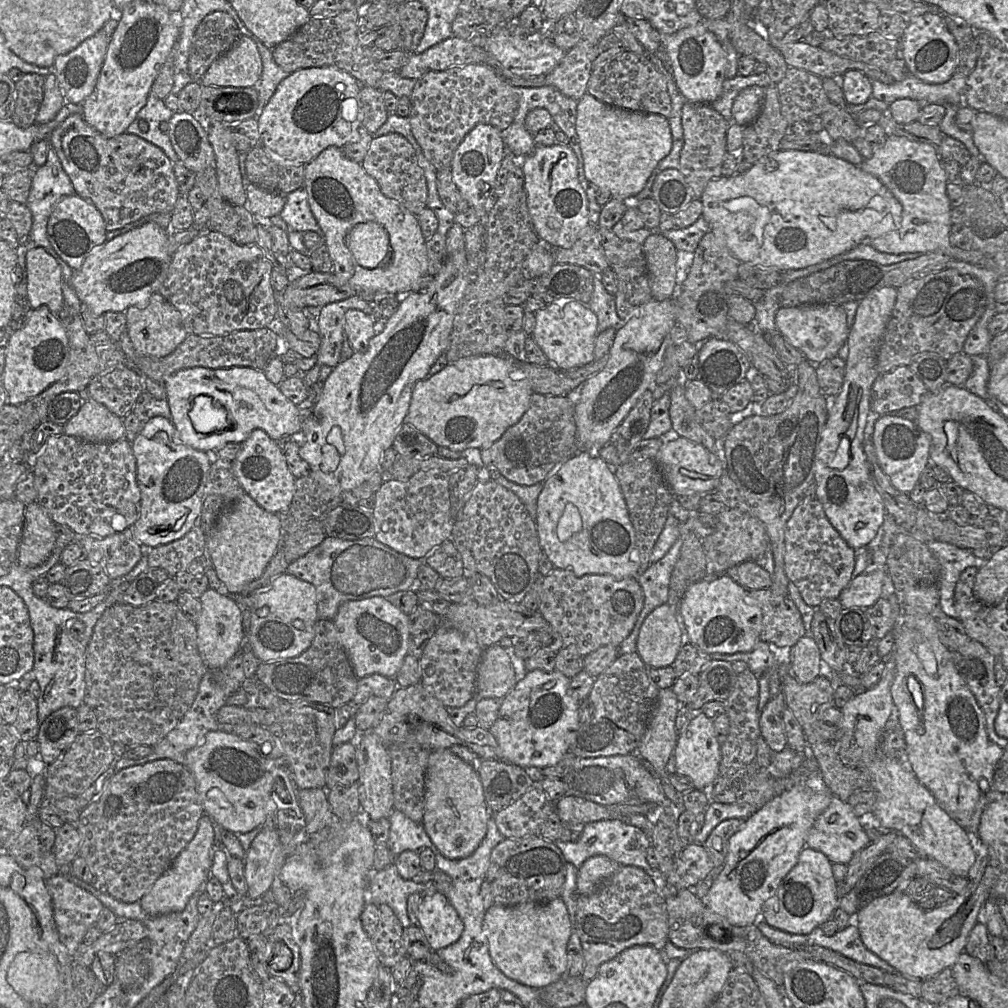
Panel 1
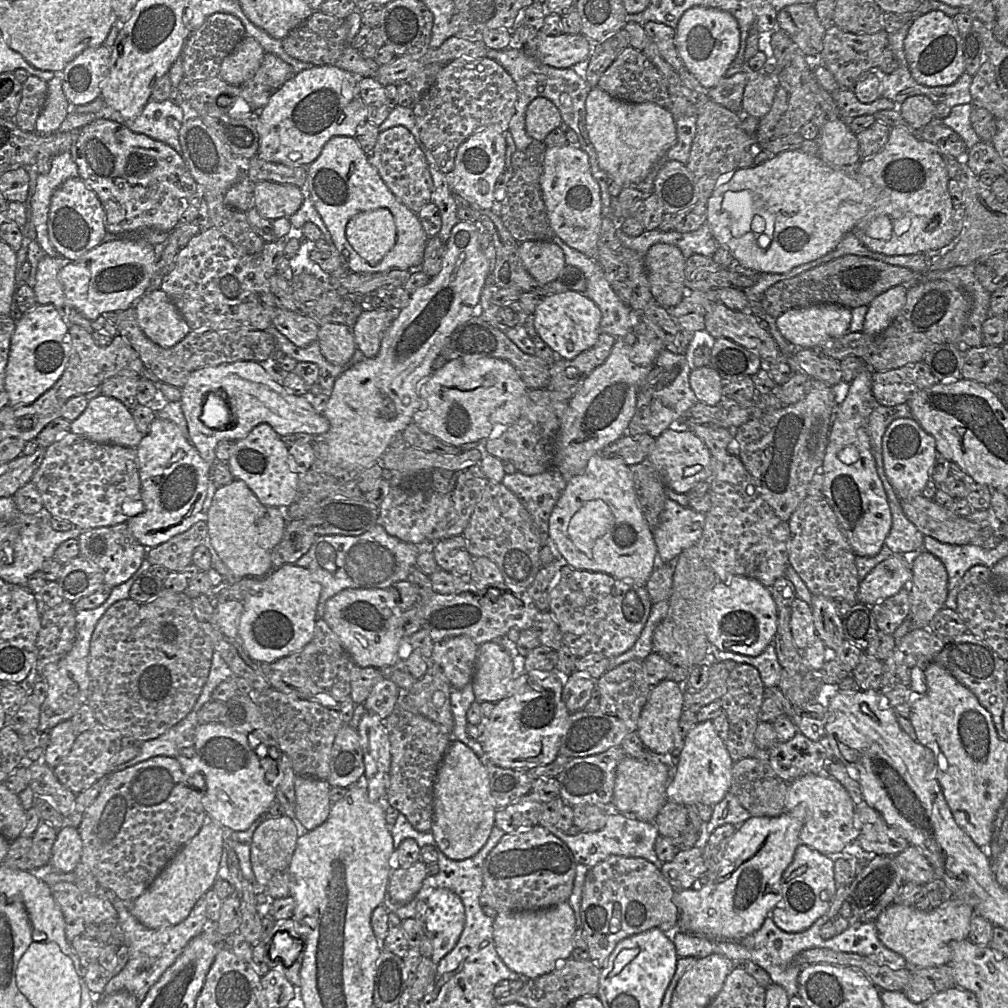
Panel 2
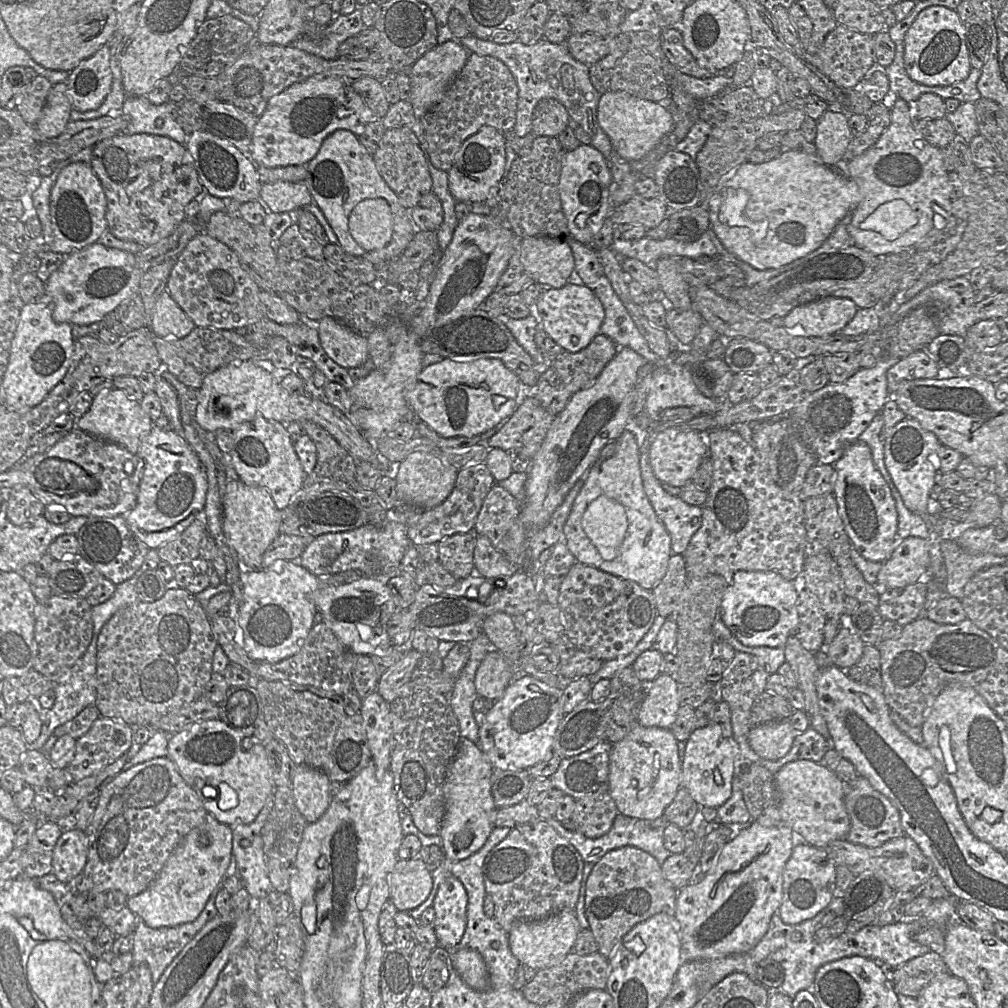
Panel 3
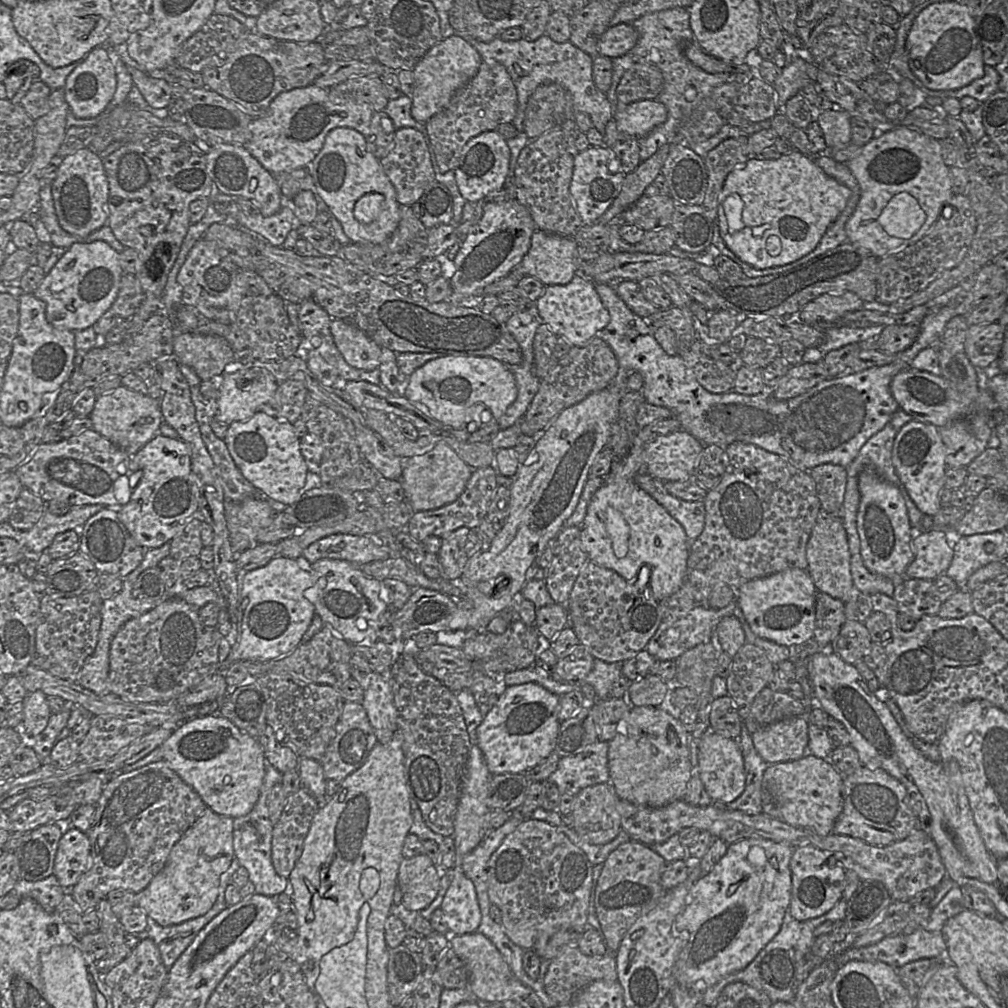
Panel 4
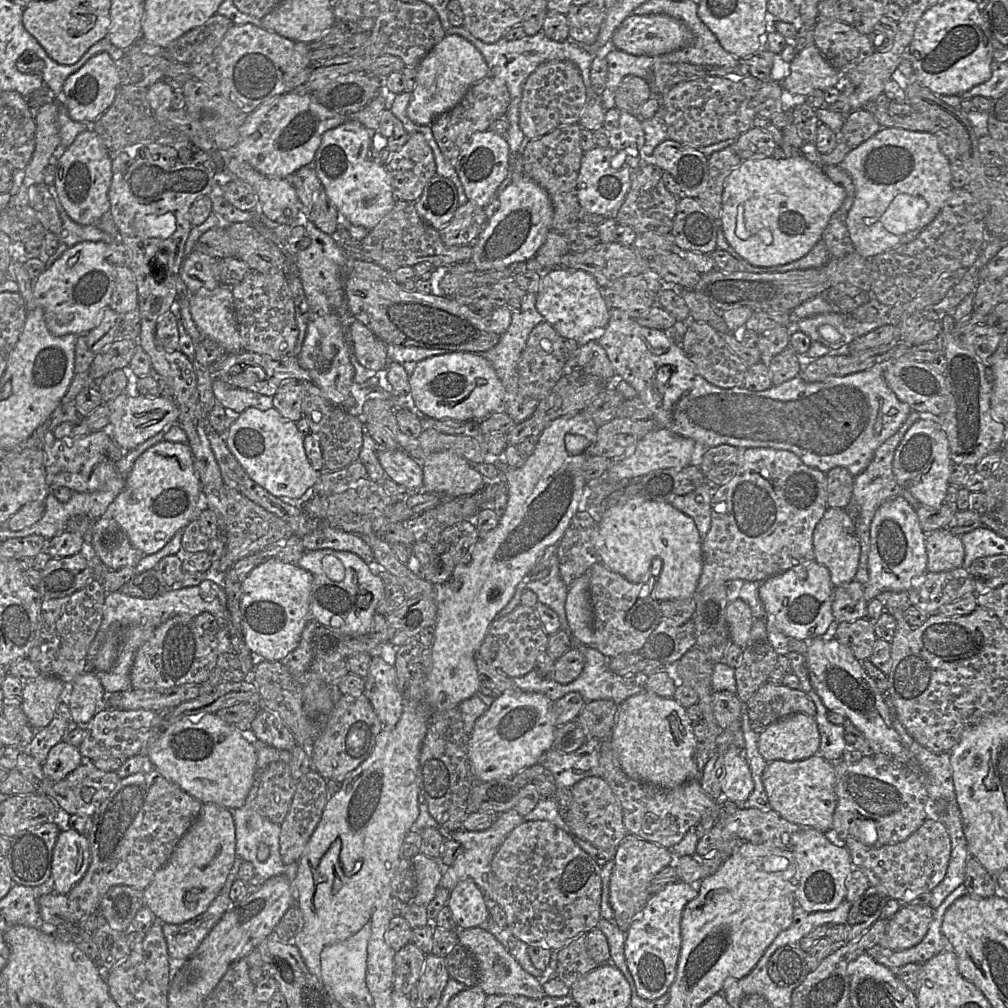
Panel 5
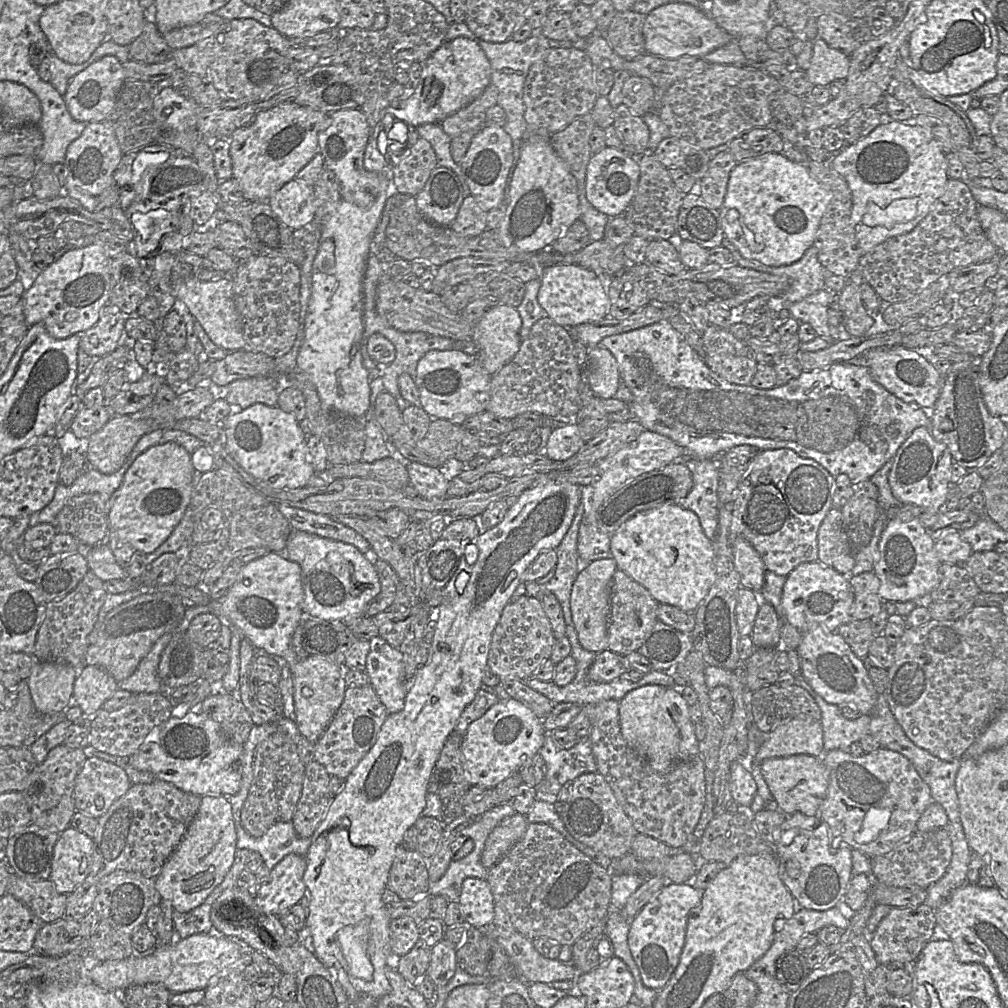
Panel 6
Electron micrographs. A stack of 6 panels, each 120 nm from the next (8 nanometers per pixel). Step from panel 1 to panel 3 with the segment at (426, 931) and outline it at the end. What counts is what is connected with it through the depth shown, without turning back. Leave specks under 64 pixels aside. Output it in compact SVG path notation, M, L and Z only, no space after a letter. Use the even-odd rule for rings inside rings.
M450 875L440 884L432 908L435 911L433 929L439 946L458 948L467 925L468 896L463 884Z

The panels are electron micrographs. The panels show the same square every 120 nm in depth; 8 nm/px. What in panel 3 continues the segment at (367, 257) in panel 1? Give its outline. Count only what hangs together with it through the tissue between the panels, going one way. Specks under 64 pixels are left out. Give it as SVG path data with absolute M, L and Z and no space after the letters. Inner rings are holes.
M375 198L358 203L349 217L349 231L365 251L384 248L393 235L393 216L387 200Z

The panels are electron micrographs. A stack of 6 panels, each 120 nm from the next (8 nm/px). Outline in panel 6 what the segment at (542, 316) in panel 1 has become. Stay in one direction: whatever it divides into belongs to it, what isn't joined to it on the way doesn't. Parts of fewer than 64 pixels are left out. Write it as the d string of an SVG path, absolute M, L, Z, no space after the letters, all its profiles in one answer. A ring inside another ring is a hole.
M558 264L540 270L538 303L558 325L571 329L583 323L600 321L608 316L610 300L607 285L593 271L574 264Z

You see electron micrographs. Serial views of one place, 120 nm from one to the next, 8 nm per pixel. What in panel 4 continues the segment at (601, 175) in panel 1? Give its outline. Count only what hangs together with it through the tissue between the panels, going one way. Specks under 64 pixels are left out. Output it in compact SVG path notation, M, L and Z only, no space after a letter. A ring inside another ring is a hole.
M657 99L640 100L628 105L614 106L618 130L641 138L666 121L667 108Z

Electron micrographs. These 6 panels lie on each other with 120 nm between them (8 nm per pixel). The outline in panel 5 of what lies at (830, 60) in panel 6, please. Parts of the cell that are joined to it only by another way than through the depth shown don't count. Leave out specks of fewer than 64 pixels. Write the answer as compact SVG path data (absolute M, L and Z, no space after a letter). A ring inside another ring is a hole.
M815 44L797 53L790 63L790 74L779 82L783 90L792 95L807 96L813 90L825 91L834 87L843 78L821 54Z

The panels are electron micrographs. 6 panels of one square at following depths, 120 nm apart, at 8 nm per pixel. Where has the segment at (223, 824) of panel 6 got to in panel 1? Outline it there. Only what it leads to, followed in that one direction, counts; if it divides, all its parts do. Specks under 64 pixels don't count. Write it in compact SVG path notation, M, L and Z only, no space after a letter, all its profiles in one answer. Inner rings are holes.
M204 814L199 820L197 831L192 840L179 853L167 870L154 882L151 889L139 900L142 909L152 916L182 911L190 897L211 877L210 868L214 849L215 832L213 821L207 814Z

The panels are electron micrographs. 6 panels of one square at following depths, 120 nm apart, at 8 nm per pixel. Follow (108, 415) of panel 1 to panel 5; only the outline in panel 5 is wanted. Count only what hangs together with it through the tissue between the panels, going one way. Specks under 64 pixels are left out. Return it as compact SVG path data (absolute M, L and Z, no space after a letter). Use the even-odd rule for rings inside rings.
M124 392L108 404L110 410L108 432L123 451L136 448L158 434L165 425L176 424L179 417L179 409L175 401L164 396L148 396L141 393L131 396Z

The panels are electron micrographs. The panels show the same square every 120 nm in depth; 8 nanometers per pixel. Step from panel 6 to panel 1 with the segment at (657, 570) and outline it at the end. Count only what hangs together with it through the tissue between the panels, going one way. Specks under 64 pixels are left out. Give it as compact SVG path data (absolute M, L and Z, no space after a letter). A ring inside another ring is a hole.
M586 450L579 451L575 456L559 466L544 482L537 501L536 527L540 546L555 568L571 570L577 577L589 574L611 575L616 579L636 578L639 569L639 552L636 532L631 522L627 505L619 483L615 477L616 468L610 467L600 456L591 456Z

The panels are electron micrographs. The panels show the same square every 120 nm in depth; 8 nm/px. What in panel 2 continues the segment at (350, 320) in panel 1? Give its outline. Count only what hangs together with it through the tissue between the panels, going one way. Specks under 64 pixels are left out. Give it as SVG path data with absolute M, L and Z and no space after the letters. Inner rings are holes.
M399 309L385 311L363 310L352 328L357 348L366 358L375 357L380 349L383 334L400 313Z

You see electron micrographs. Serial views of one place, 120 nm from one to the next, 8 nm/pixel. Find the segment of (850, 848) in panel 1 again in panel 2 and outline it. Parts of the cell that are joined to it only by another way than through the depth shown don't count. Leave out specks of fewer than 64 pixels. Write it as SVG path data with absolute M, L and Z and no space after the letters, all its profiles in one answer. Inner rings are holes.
M807 774L788 783L785 811L798 805L806 808L806 819L800 831L800 842L830 856L839 856L847 845L856 841L859 828L855 816L855 805L844 787L826 774Z

